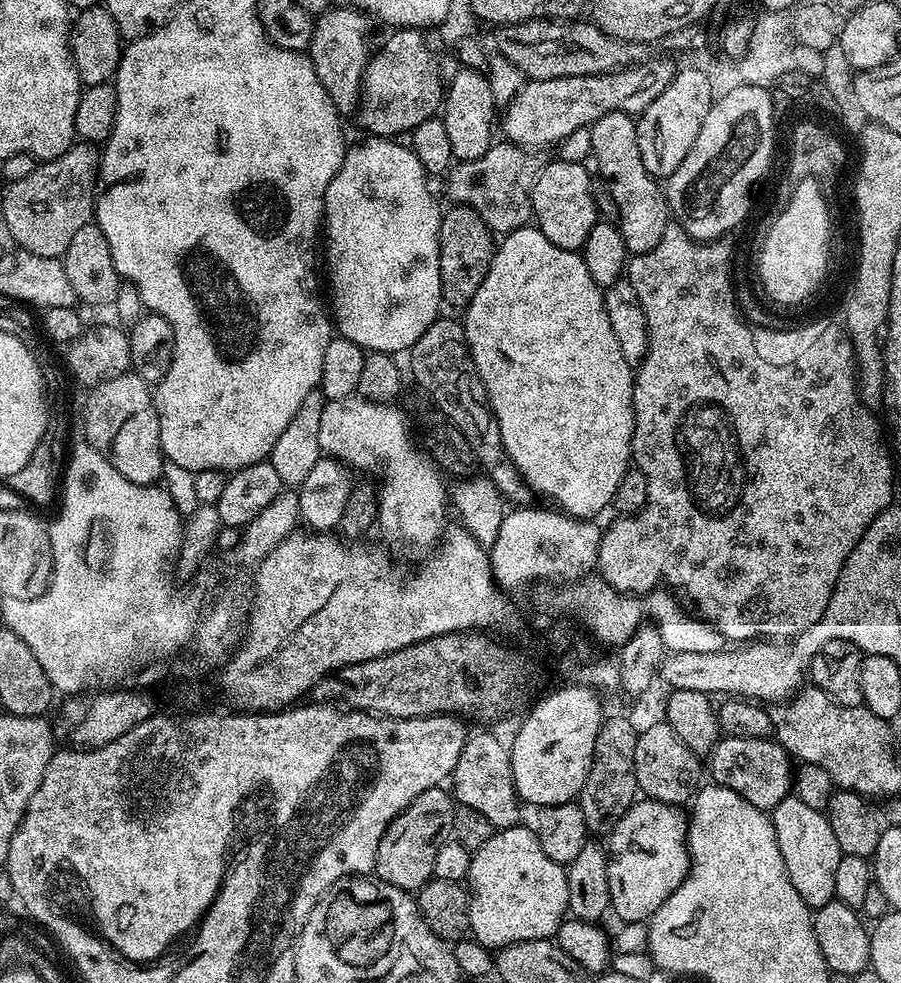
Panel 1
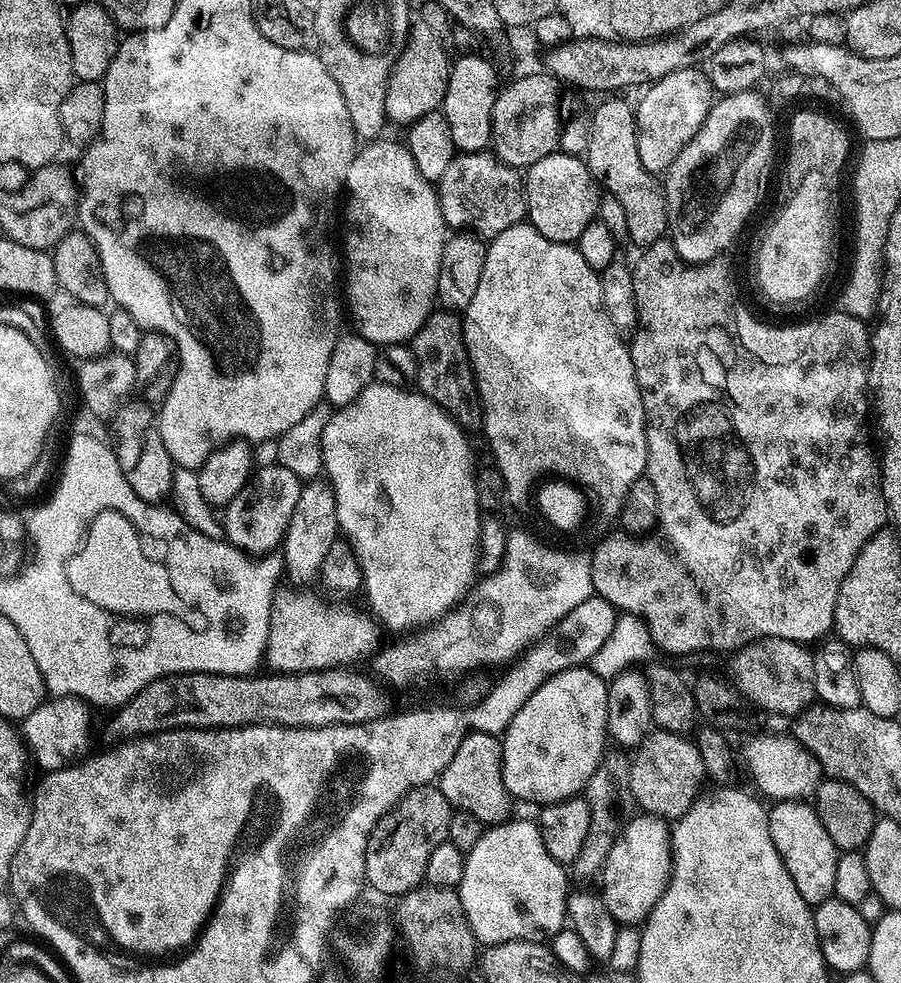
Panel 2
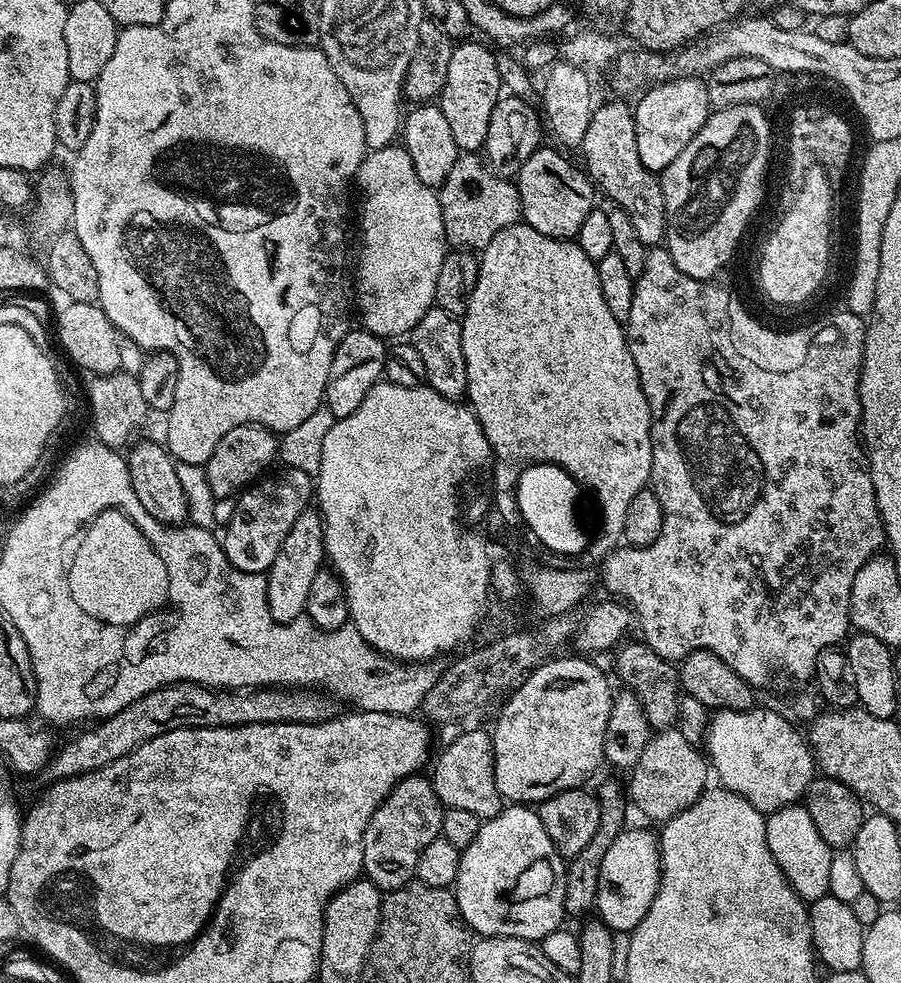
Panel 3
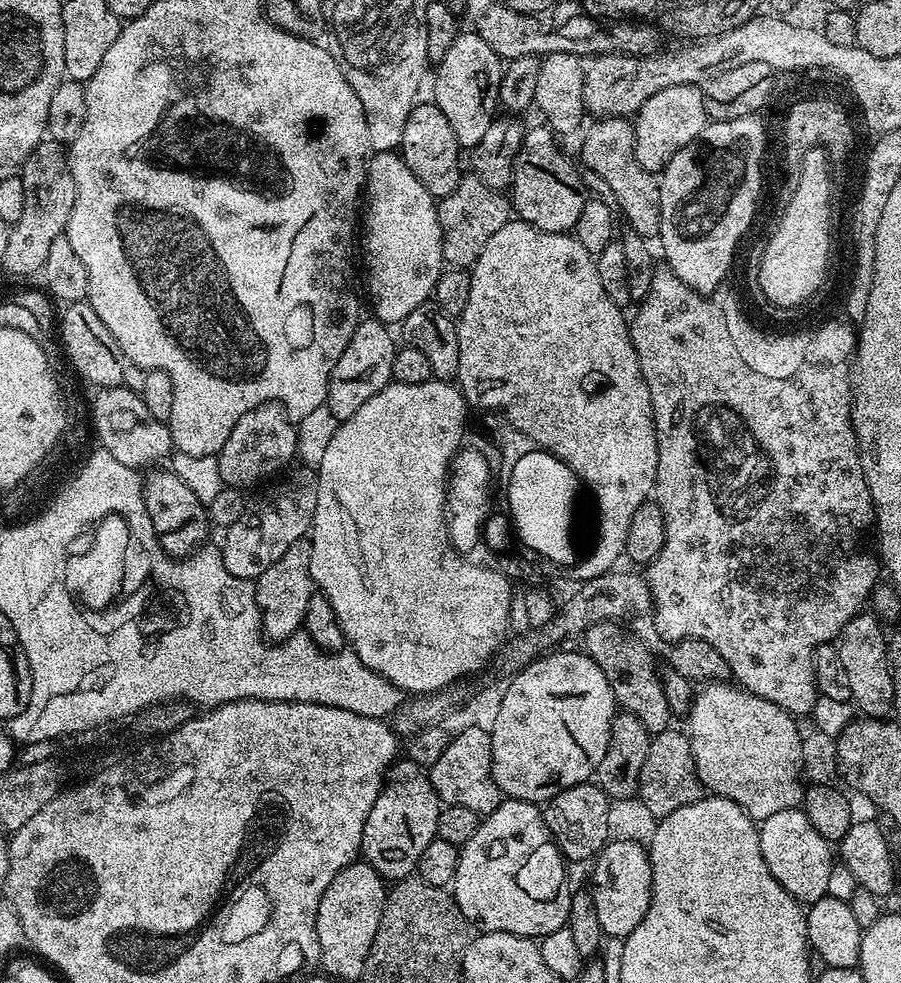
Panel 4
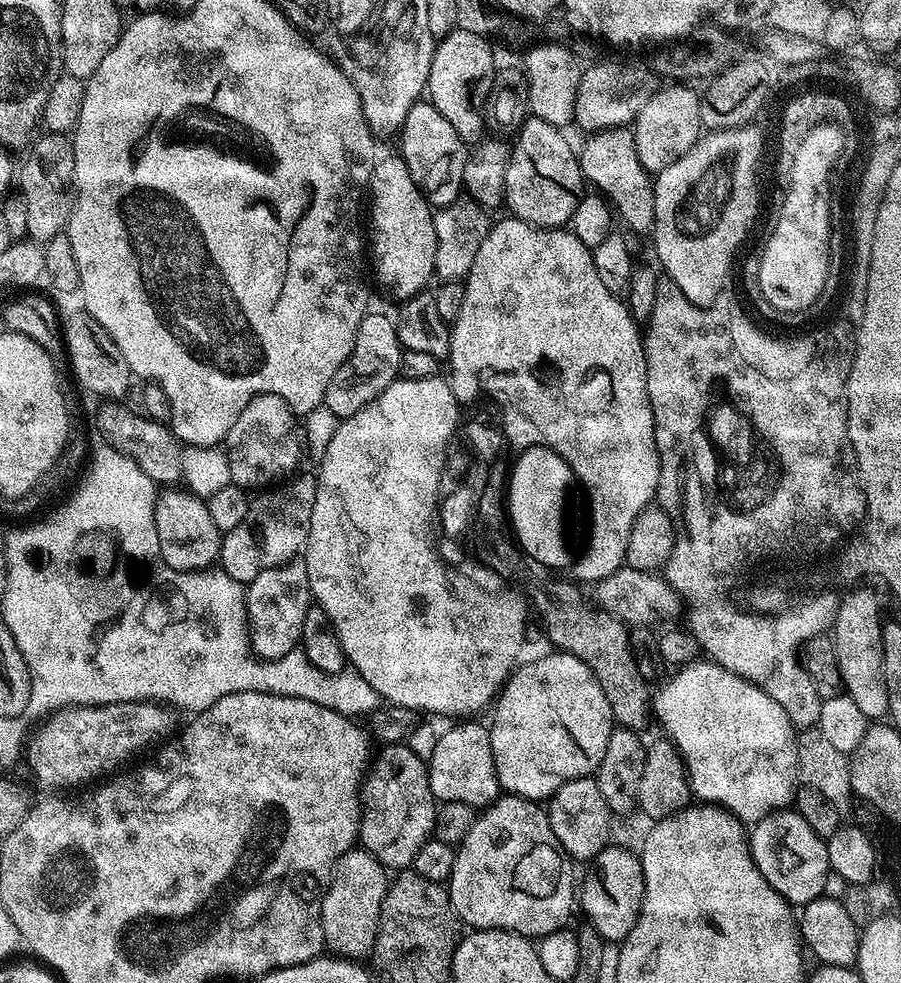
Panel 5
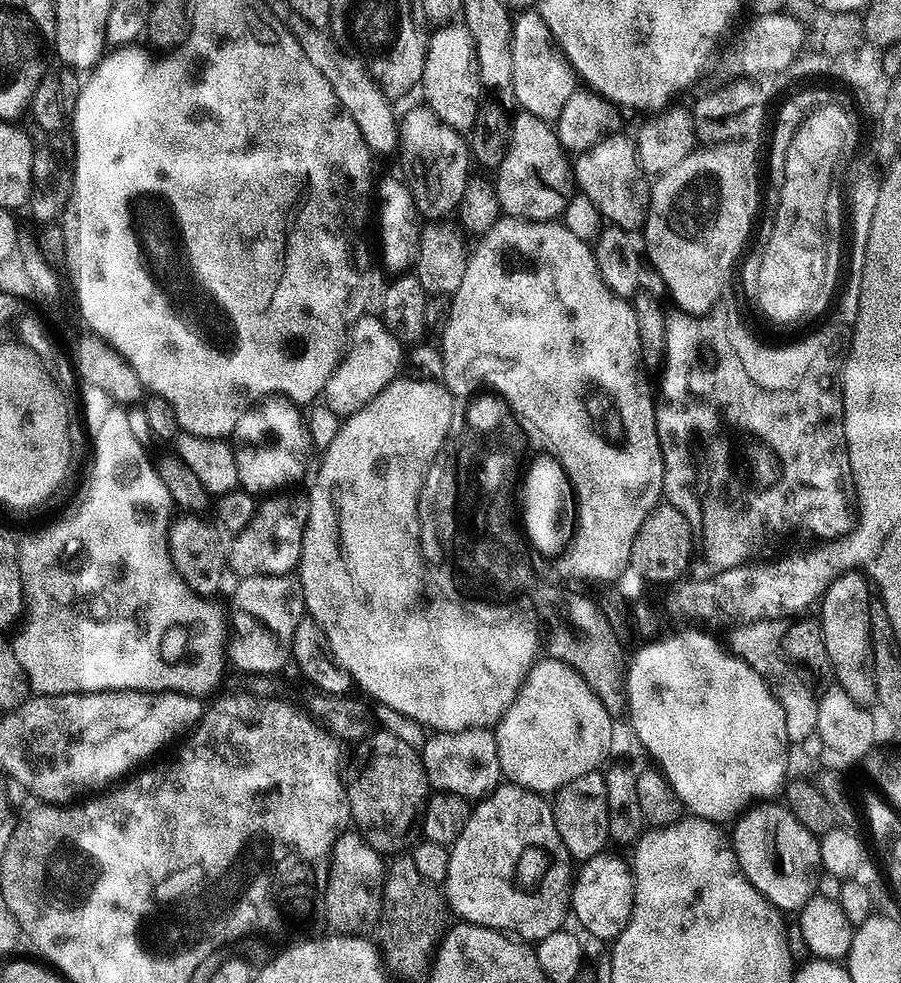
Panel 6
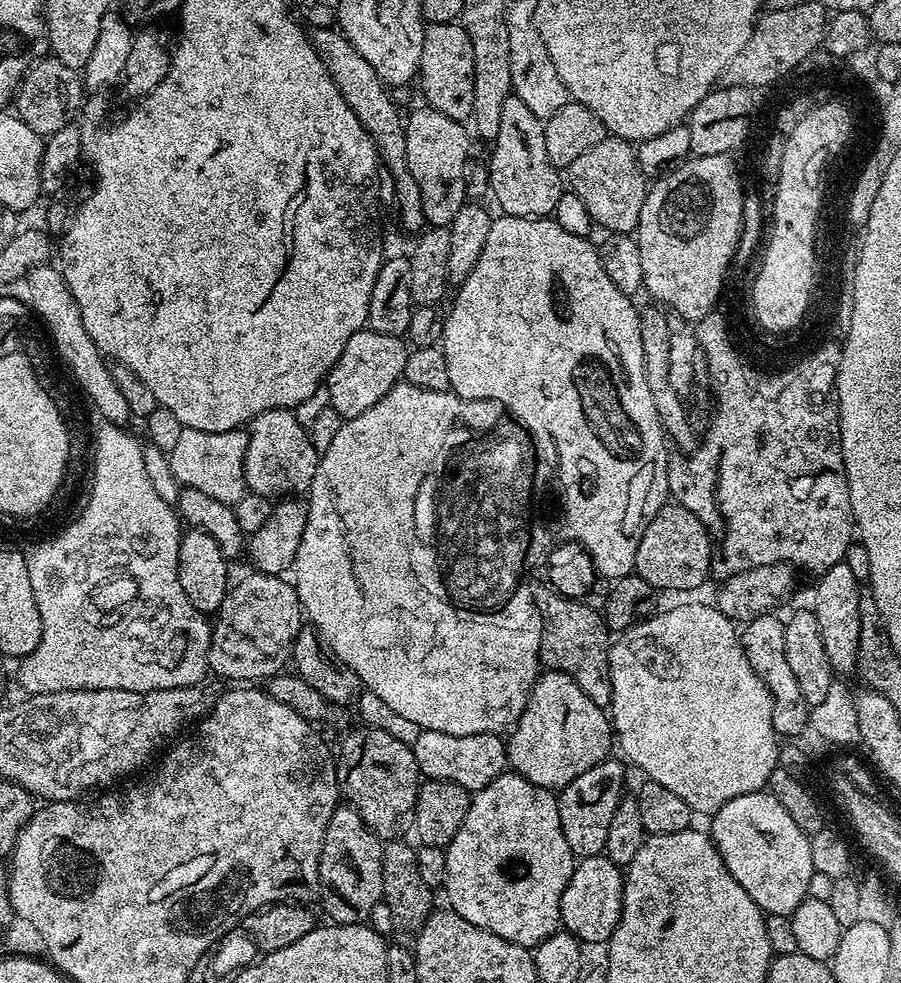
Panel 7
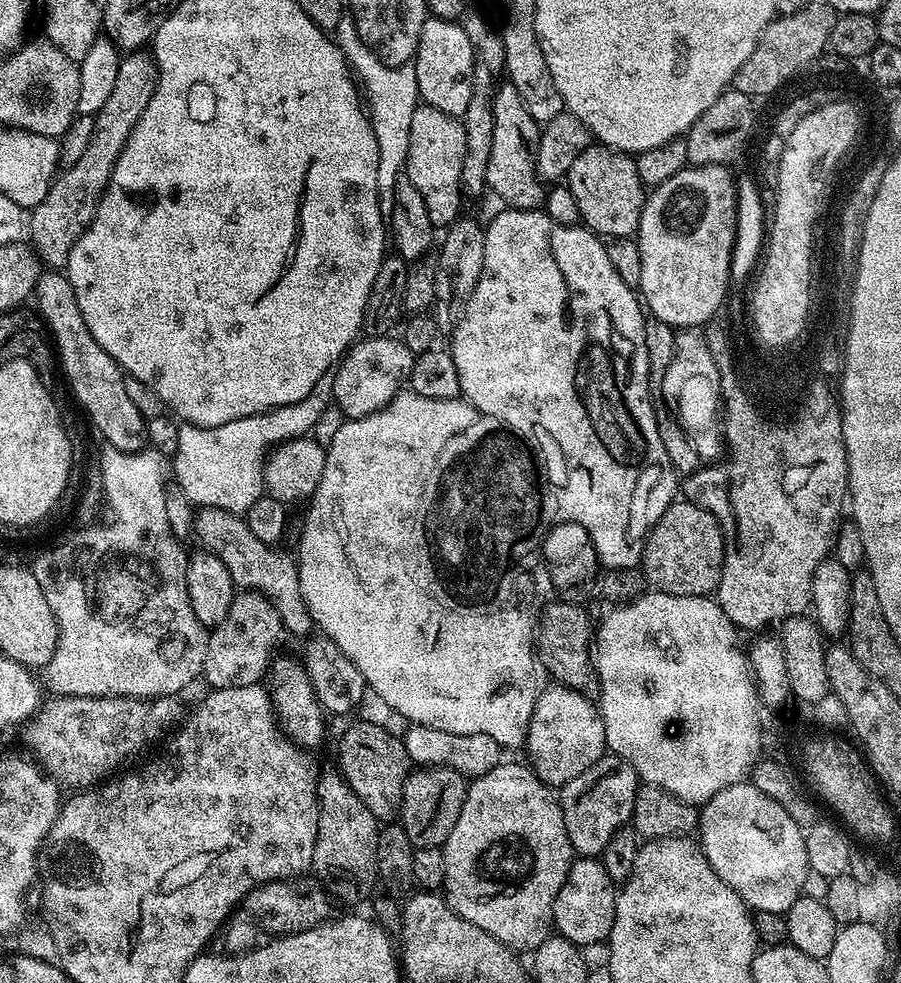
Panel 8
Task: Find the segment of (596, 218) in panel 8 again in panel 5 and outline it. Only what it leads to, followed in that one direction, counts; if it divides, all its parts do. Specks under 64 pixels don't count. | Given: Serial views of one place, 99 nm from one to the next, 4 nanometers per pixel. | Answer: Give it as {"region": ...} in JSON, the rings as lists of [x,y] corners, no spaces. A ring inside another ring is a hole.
{"region":[[[605,128],[587,137],[584,149],[579,149],[578,159],[584,179],[592,184],[597,193],[612,205],[615,215],[620,216],[636,232],[651,233],[654,226],[654,187],[653,177],[638,162],[638,150],[634,146],[632,128]]]}

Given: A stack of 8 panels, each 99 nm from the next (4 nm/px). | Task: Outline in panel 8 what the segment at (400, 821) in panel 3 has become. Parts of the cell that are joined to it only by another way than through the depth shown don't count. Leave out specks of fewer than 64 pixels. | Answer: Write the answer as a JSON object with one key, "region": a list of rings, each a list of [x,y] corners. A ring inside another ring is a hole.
{"region":[[[354,722],[349,726],[348,733],[340,740],[340,765],[338,765],[338,771],[350,786],[352,793],[360,799],[362,806],[366,806],[366,810],[370,810],[370,814],[374,814],[377,821],[391,821],[399,813],[402,794],[404,793],[404,783],[410,771],[408,751],[401,737],[387,733],[379,726]]]}

